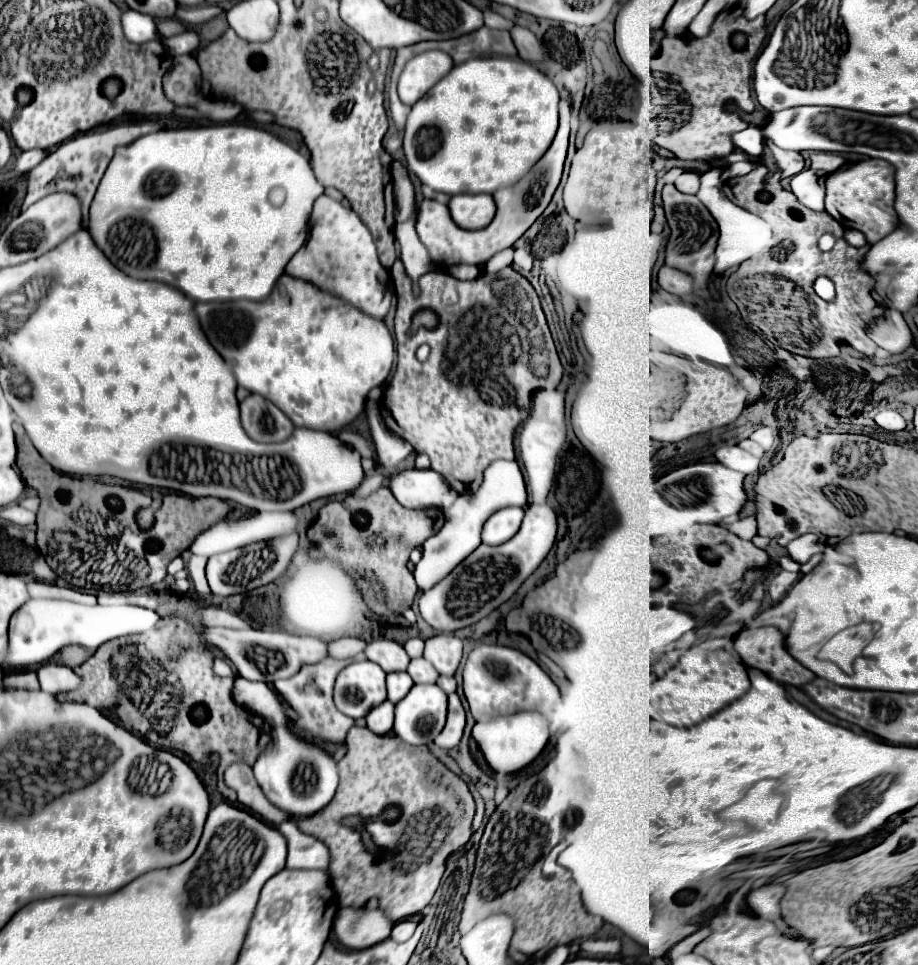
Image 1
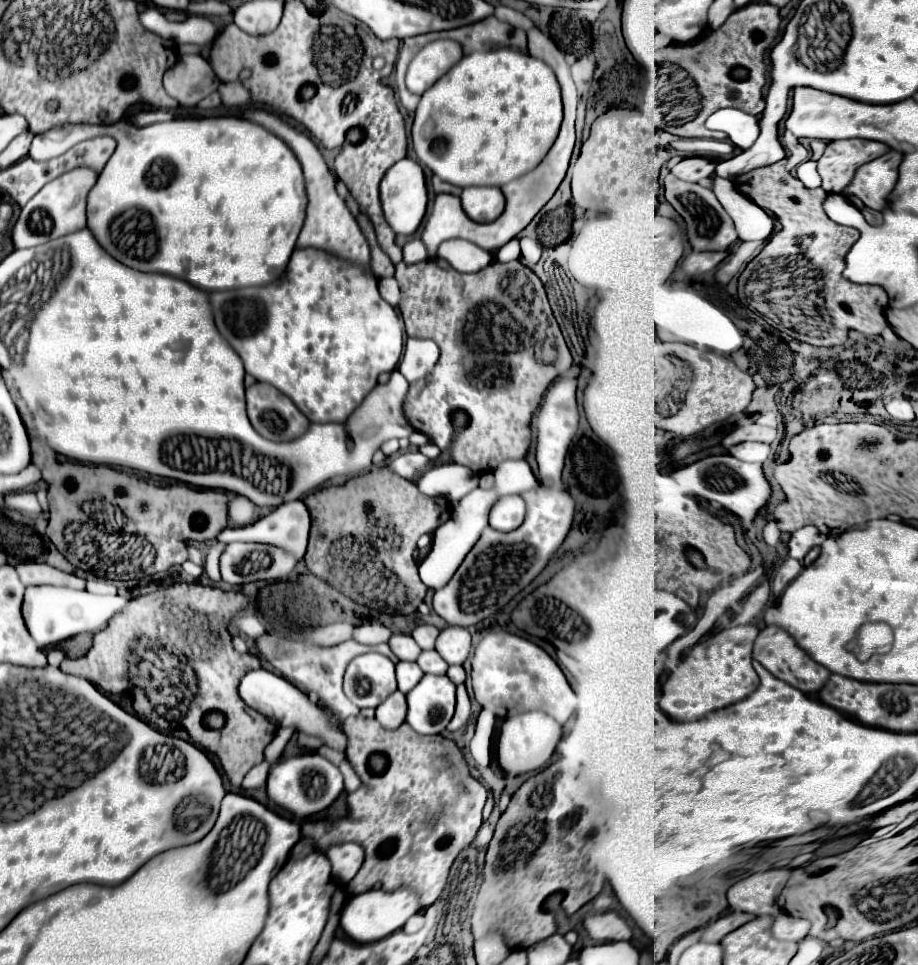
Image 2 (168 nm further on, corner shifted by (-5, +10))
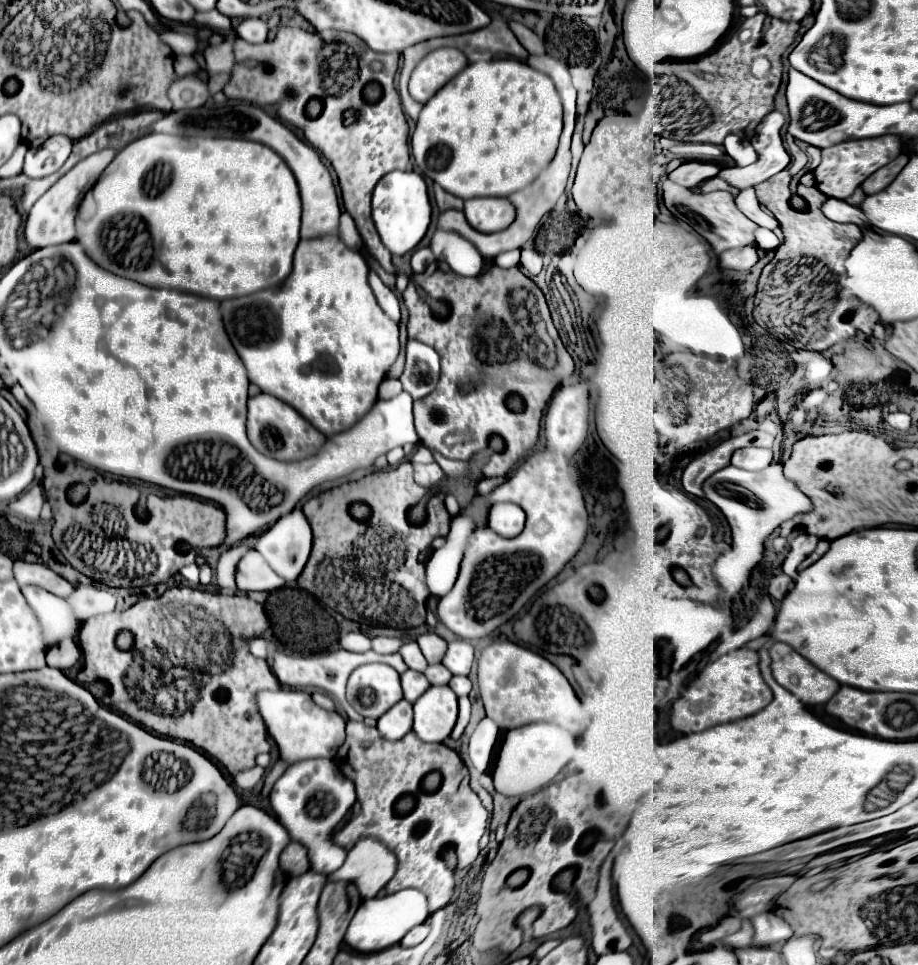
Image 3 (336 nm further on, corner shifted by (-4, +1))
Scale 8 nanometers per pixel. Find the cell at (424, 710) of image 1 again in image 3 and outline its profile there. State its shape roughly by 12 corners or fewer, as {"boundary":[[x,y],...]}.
{"boundary":[[429,687],[413,705],[413,731],[441,743],[457,721],[451,687]]}

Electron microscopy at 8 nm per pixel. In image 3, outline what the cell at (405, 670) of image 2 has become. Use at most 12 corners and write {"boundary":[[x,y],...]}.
{"boundary":[[413,669],[401,675],[405,699],[415,701],[431,687]]}

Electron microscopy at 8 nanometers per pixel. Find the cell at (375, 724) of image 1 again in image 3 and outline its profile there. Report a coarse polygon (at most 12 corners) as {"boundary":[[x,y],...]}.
{"boundary":[[405,699],[377,721],[379,735],[403,739],[413,727],[413,705]]}

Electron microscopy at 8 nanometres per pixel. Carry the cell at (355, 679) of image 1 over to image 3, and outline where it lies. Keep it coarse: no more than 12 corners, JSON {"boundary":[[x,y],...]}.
{"boundary":[[383,663],[357,667],[347,701],[379,719],[403,699],[399,673]]}

